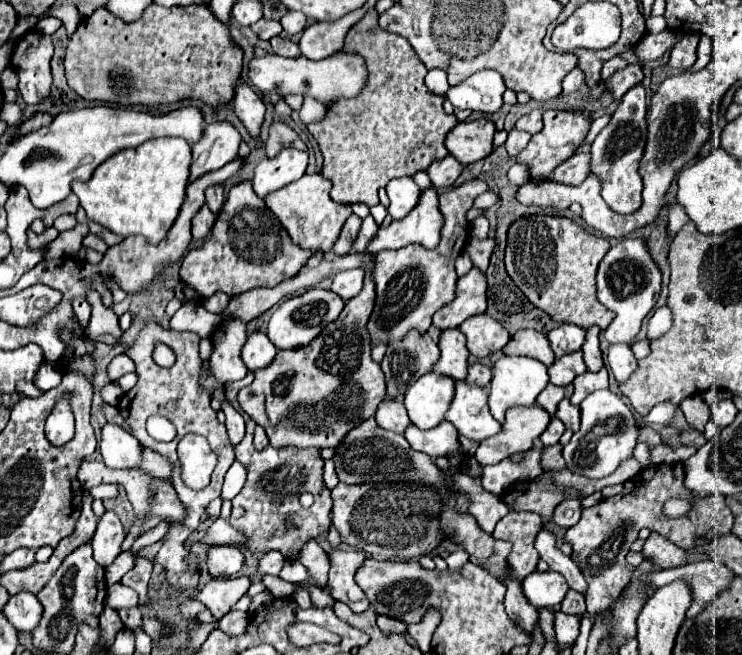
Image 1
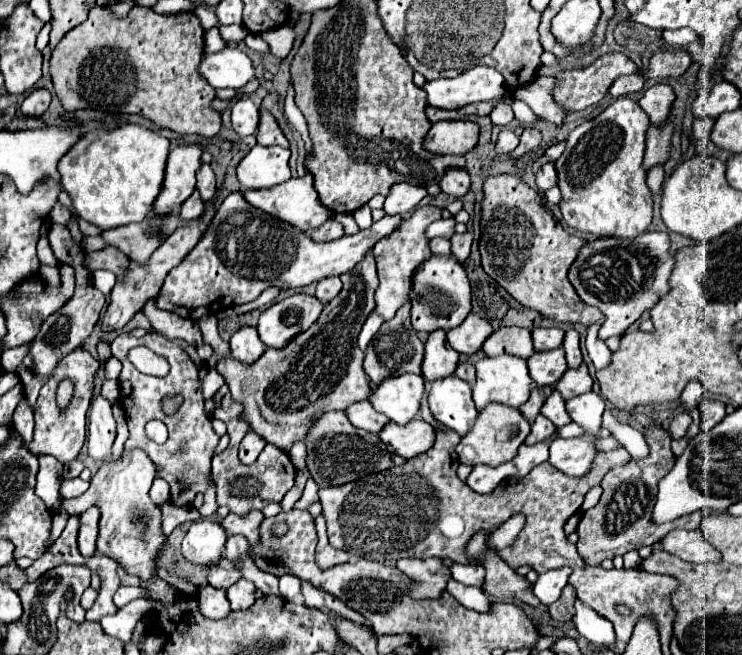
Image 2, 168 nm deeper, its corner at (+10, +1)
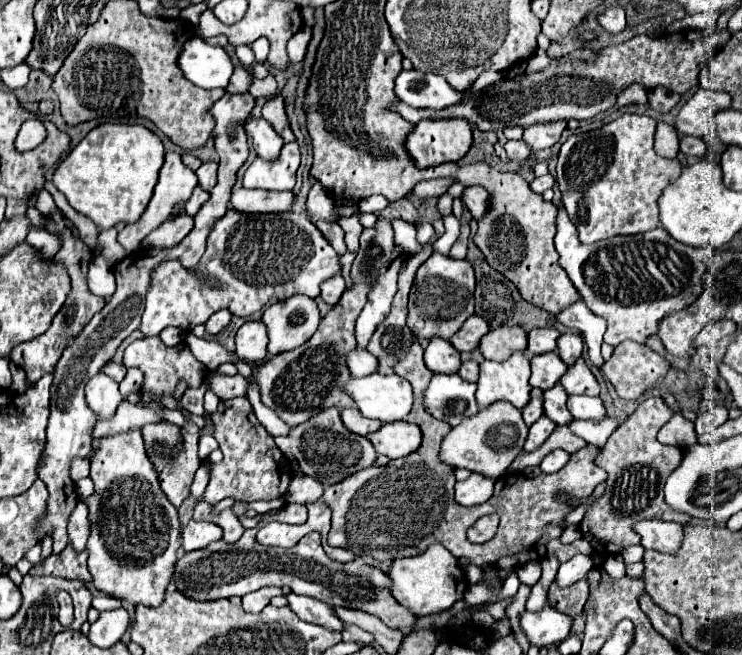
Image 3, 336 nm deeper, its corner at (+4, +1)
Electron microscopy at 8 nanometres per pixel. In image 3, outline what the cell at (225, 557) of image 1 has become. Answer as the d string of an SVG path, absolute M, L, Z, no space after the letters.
M190 520L182 532L182 546L186 552L202 550L212 542L222 540L222 528L214 522L196 522Z

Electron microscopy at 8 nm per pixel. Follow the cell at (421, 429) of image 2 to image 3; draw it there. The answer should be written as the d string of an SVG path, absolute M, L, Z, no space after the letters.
M390 422L384 424L378 432L368 436L370 442L374 442L378 454L384 454L388 458L402 458L422 444L422 432L418 426L410 422Z

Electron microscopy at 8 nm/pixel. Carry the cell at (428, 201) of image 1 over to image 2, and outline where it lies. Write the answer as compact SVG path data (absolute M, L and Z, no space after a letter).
M232 192L220 204L212 226L204 238L200 238L198 246L168 272L164 286L156 296L156 308L191 319L192 310L210 306L218 298L230 296L234 304L246 304L272 286L280 290L302 288L328 276L340 276L344 270L352 270L352 266L364 258L364 252L372 250L380 238L392 234L400 222L400 216L384 216L380 222L374 222L368 230L360 230L354 236L342 236L318 244L300 228L272 218L270 214L250 206L240 192Z

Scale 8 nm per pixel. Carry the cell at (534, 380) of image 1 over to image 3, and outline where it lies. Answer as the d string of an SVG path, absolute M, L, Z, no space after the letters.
M524 352L512 354L504 362L484 360L480 364L480 378L476 400L486 408L498 400L506 400L516 408L524 408L530 400L530 358Z

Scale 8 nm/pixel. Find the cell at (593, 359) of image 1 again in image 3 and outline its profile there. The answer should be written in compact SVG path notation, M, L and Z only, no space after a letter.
M562 334L558 338L558 354L568 366L572 366L582 356L582 338L578 334Z

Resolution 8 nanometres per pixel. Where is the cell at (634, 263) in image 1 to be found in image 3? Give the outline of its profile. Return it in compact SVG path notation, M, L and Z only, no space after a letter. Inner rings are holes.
M562 204L558 208L556 250L560 254L560 266L568 272L568 278L586 306L594 314L606 318L608 330L604 342L612 346L618 346L622 340L644 342L648 336L658 332L660 318L668 312L690 306L704 290L702 280L714 254L708 248L692 248L670 238L662 226L644 234L614 236L594 244L582 244ZM648 258L652 258L656 266L668 266L668 286L646 270Z

